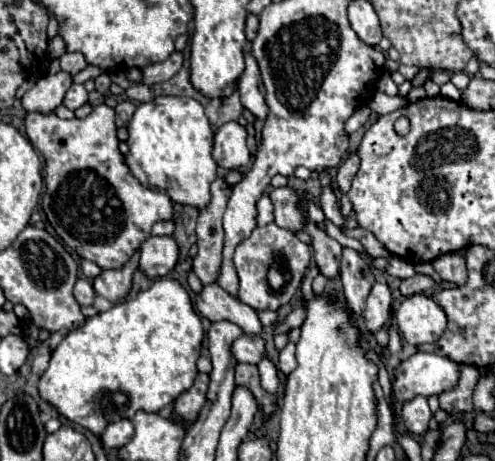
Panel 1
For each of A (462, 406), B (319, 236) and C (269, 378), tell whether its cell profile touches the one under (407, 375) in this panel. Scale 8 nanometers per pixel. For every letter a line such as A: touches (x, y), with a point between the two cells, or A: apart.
A: touches (455, 385)
B: apart
C: apart

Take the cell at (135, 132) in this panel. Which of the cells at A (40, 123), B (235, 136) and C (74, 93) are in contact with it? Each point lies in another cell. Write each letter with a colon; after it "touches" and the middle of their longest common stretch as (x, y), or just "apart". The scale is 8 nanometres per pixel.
A: touches (146, 185)
B: touches (212, 148)
C: apart

